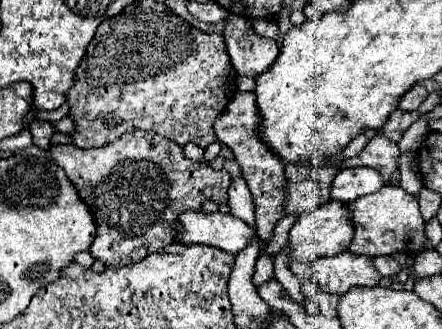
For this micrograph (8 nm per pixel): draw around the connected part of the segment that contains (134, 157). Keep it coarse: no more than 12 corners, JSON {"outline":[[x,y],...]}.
{"outline":[[154,132],[50,146],[106,266],[170,244],[170,220],[228,202],[230,174]]}

